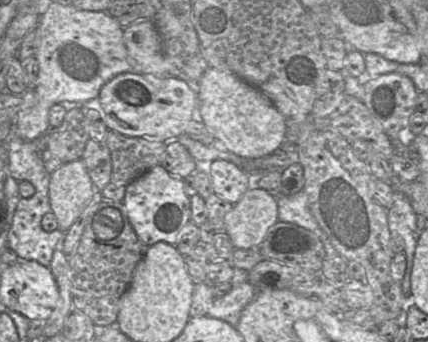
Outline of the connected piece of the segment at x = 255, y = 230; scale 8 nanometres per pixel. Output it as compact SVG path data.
M248 189L226 213L224 232L234 248L259 248L269 228L277 221L276 198L264 189Z

